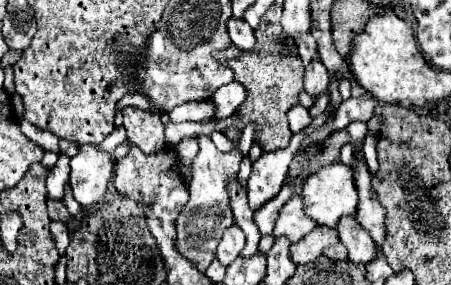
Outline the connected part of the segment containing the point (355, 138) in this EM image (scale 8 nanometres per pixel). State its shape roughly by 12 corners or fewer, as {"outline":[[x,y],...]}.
{"outline":[[366,122],[348,124],[350,144],[356,146],[368,134]]}

